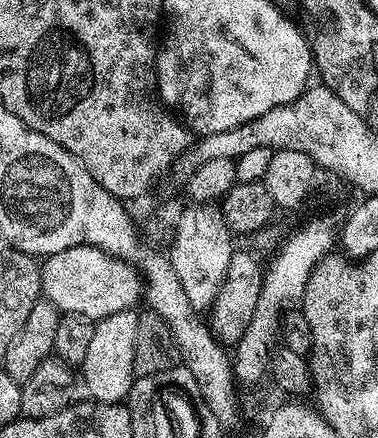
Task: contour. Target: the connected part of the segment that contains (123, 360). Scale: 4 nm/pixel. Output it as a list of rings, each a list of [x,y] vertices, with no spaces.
[[[132,309],[113,313],[109,317],[98,320],[93,329],[93,338],[88,351],[85,352],[85,361],[81,364],[81,383],[87,386],[87,391],[92,400],[96,403],[123,403],[131,391],[131,384],[137,376],[133,369],[133,349],[137,341],[137,321],[139,311]]]

